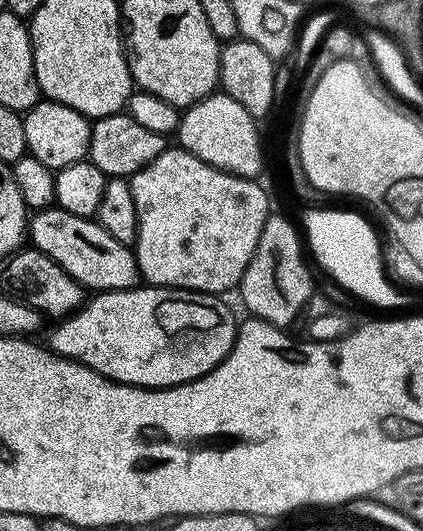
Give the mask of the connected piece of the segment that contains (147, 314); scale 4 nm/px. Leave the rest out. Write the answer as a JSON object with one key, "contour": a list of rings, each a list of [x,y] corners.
{"contour":[[[140,284],[130,290],[106,290],[89,297],[76,313],[57,321],[52,335],[46,339],[46,345],[52,353],[89,366],[112,382],[145,386],[148,390],[186,384],[218,368],[236,343],[238,318],[232,315],[231,308],[224,301],[223,297],[214,294],[178,290],[170,286]]]}

